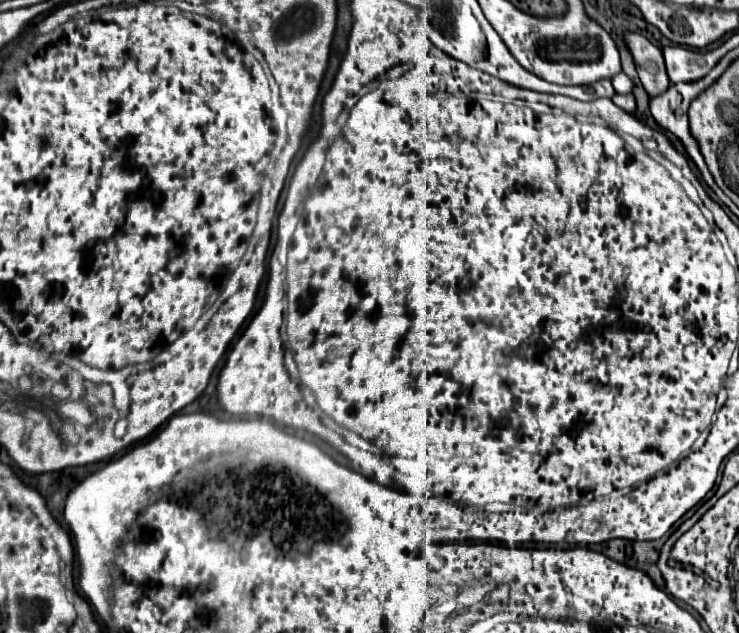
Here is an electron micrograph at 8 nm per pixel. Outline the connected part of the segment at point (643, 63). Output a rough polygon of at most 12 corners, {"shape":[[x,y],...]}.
{"shape":[[640,34],[624,38],[651,98],[671,83],[662,50]]}

